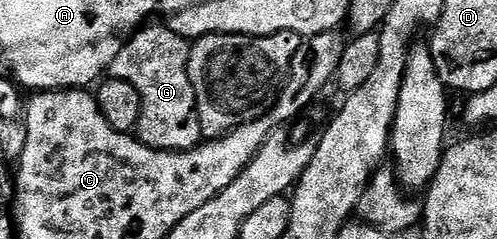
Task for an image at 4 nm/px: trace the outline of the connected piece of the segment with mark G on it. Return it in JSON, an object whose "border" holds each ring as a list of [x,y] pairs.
{"border":[[[147,22],[124,44],[121,54],[113,58],[109,72],[114,79],[129,82],[133,90],[141,96],[141,118],[137,129],[137,139],[145,146],[155,148],[159,152],[190,152],[204,139],[199,119],[195,113],[195,95],[193,82],[189,78],[188,41],[174,32],[168,24]]]}

